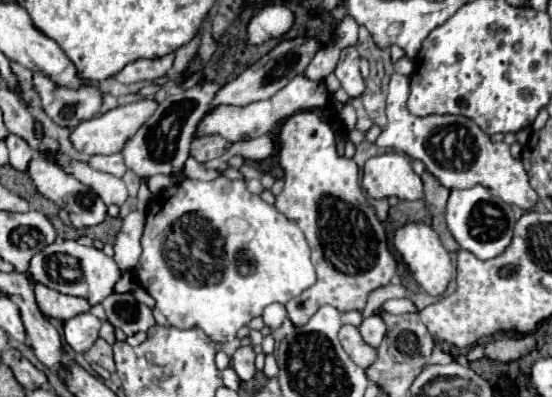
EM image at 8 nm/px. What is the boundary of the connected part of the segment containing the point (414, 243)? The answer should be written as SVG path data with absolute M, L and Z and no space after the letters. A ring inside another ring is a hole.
M408 222L402 228L396 230L394 234L394 246L400 252L402 260L406 262L408 270L412 272L414 280L430 294L430 296L440 296L448 288L448 282L454 278L454 266L452 266L452 256L450 252L442 246L438 234L422 224L422 222Z

